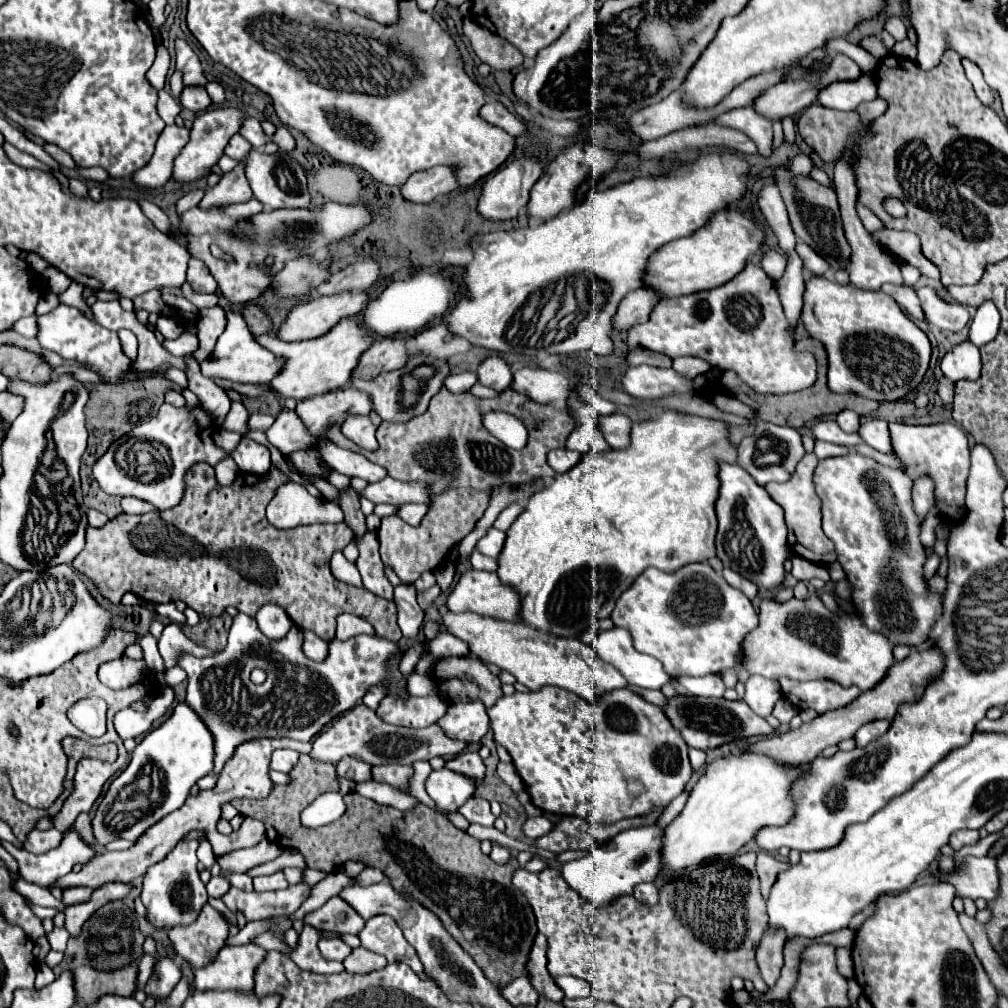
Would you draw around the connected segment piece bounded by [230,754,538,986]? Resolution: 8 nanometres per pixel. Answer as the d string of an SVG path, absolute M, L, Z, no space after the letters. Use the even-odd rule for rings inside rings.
M302 754L300 762L296 764L296 770L292 770L290 774L294 776L294 782L288 786L276 786L268 798L264 800L244 798L244 800L232 800L230 804L238 808L242 816L250 816L264 822L266 838L278 844L280 848L298 850L304 856L308 868L334 872L344 862L356 860L356 862L364 862L370 868L382 870L398 892L416 896L416 900L420 900L426 908L430 908L432 912L436 912L436 916L440 916L444 928L448 928L448 932L460 942L460 946L464 946L464 950L472 954L476 964L492 980L492 984L498 986L500 982L510 982L520 976L528 978L526 964L538 930L530 904L512 886L512 874L520 866L514 856L508 860L508 864L496 864L488 854L480 850L480 842L476 838L472 838L464 830L458 830L446 816L430 810L426 804L416 804L412 810L402 812L392 806L382 806L374 800L368 800L358 792L348 792L344 796L346 812L336 822L330 822L320 828L306 828L300 822L300 812L306 806L310 806L320 794L340 790L336 782L336 768L330 762L320 762L308 754Z

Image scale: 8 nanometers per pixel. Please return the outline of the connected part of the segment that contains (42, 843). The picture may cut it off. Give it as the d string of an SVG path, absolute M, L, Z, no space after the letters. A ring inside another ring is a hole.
M50 828L46 832L40 832L40 830L32 830L24 842L24 850L32 852L32 854L42 854L46 850L52 850L60 844L62 840L62 832L58 832L56 828Z

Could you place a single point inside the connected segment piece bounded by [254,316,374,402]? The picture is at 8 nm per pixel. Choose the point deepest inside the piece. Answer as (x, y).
(312, 367)

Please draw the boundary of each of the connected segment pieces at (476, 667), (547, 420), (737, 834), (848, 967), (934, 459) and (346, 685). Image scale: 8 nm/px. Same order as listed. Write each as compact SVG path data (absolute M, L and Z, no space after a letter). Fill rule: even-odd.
M448 656L448 658L440 658L436 662L430 678L438 686L438 694L444 700L450 700L452 704L480 700L486 708L490 708L502 696L502 684L500 684L500 680L486 668L486 664L482 664L480 660L476 660L472 656Z
M442 388L436 396L432 396L424 414L404 424L380 424L376 432L380 452L364 452L356 448L356 444L344 438L340 428L330 428L328 438L338 446L362 452L374 464L386 468L388 475L394 479L422 481L431 486L432 504L429 504L424 516L424 524L414 528L400 516L388 516L382 518L378 528L382 562L392 566L404 584L412 584L420 572L438 568L446 560L452 544L464 538L474 528L476 520L482 518L492 494L492 491L488 491L488 484L518 484L542 476L552 478L554 470L548 466L546 454L552 448L562 448L572 428L574 416L568 406L542 406L528 400L528 396L516 392L514 388L506 388L496 398L450 394L446 388ZM482 408L518 416L528 430L528 444L522 450L512 450L496 440L496 436L492 436L482 424L482 416L486 412Z
M728 754L722 760L716 760L708 764L706 772L694 786L694 790L688 796L688 802L678 818L674 818L666 830L664 830L664 844L660 850L660 868L682 872L682 870L694 870L704 860L712 856L732 856L736 854L744 844L748 844L754 836L754 832L762 826L780 826L786 824L792 816L792 800L790 800L790 784L804 774L808 766L800 768L784 768L776 764L772 758L766 758L762 754Z
M838 948L836 950L836 958L838 958L838 970L846 976L846 978L854 978L854 968L852 968L852 956L848 948Z
M890 422L890 438L892 438L892 454L906 464L904 472L910 480L918 480L920 476L928 476L934 480L934 496L942 506L954 508L954 520L962 520L966 516L966 478L970 468L970 450L966 432L954 423L938 423L932 426L908 426L902 422Z
M236 614L226 650L222 650L214 658L196 658L192 654L180 654L176 658L176 666L184 668L188 674L188 706L200 716L214 738L214 774L222 772L224 764L234 756L234 750L254 738L292 738L300 742L310 742L328 722L332 722L338 714L352 710L366 690L372 684L380 684L384 678L384 666L388 658L398 654L396 642L388 642L378 636L354 636L350 640L332 640L328 644L330 652L324 662L312 662L302 654L302 632L294 626L286 638L268 640L254 618ZM260 666L268 672L264 684L256 686L250 680L250 670Z

